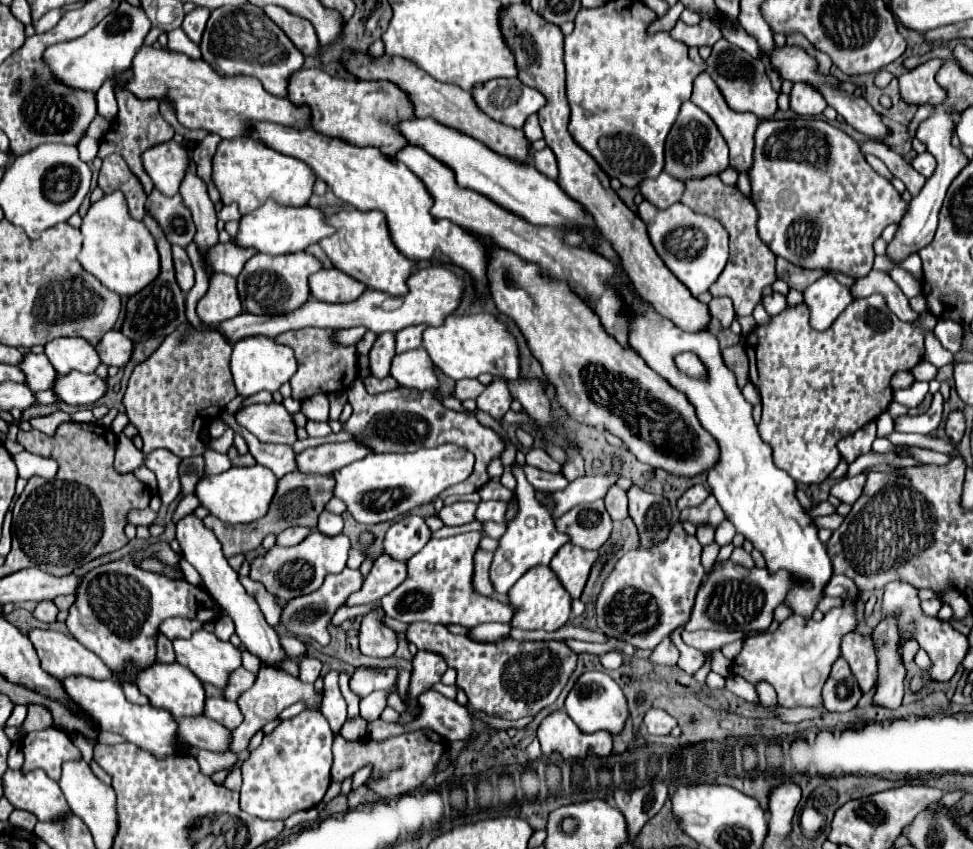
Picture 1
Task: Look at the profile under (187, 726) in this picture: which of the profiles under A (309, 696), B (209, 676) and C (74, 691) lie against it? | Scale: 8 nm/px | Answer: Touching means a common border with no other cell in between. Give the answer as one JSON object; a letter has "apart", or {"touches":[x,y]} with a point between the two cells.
{"A":{"touches":[228,742]},"B":"apart","C":{"touches":[176,726]}}

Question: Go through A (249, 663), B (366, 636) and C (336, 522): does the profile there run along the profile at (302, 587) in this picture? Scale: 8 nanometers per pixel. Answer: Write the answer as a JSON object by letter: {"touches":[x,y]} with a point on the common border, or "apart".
{"A":"apart","B":"apart","C":{"touches":[326,534]}}

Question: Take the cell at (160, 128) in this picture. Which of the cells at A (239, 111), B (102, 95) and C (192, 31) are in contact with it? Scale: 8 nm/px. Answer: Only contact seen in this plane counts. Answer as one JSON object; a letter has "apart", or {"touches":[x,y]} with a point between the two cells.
{"A":{"touches":[139,99]},"B":{"touches":[117,102]},"C":"apart"}

